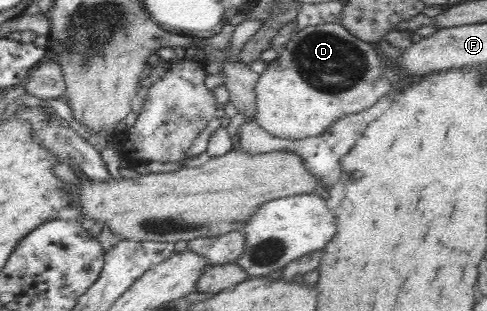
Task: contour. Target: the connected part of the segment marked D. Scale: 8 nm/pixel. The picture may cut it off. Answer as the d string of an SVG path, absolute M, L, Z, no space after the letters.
M340 22L305 26L292 32L286 46L259 75L255 86L255 120L272 136L292 140L322 134L337 118L366 110L381 96L388 95L395 81L377 45L356 38Z

